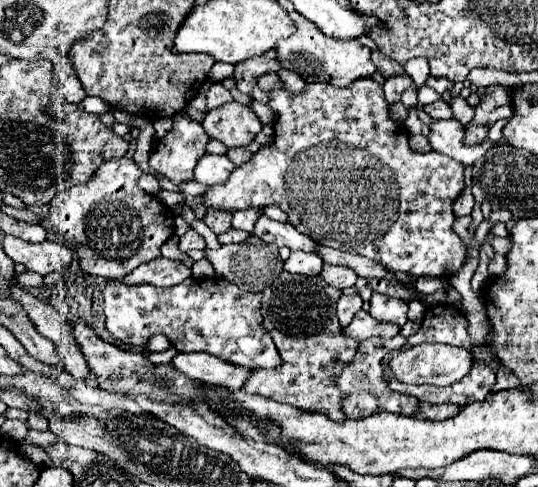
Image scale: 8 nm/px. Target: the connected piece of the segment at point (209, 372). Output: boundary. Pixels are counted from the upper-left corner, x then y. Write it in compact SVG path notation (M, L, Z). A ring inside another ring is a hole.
M205 352L177 354L173 358L173 366L197 382L217 384L217 386L225 386L233 390L243 388L243 384L251 376L249 368L241 368L225 360L217 360L217 356L209 356Z

